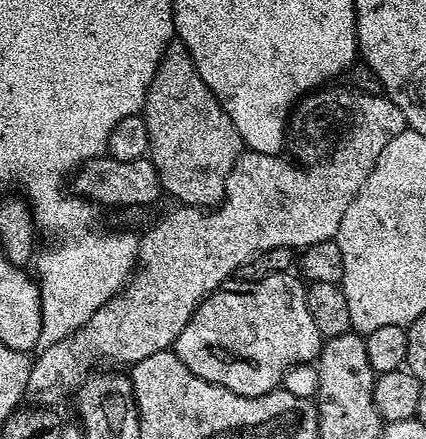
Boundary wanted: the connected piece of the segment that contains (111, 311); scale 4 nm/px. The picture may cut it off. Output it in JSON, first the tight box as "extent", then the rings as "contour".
{"extent":[25,88,407,406],"contour":[[[346,88],[309,93],[310,104],[330,104],[330,108],[326,108],[326,116],[330,116],[330,120],[342,120],[342,116],[346,116],[346,124],[350,124],[350,140],[346,140],[346,144],[342,144],[342,152],[334,156],[334,164],[326,164],[326,168],[314,168],[314,172],[301,172],[293,162],[281,155],[243,151],[236,166],[232,166],[232,174],[228,174],[226,196],[221,204],[213,210],[175,207],[175,212],[168,213],[159,224],[141,233],[136,267],[122,291],[104,302],[104,306],[84,327],[78,328],[68,338],[41,349],[37,353],[39,356],[33,357],[25,399],[34,406],[58,406],[70,391],[71,395],[85,381],[82,379],[86,375],[91,375],[90,370],[98,356],[102,360],[115,360],[118,364],[133,366],[151,354],[173,349],[180,330],[188,326],[192,314],[202,305],[203,298],[223,287],[229,281],[226,279],[233,277],[241,264],[251,263],[256,254],[276,246],[301,250],[316,242],[335,239],[344,212],[364,185],[381,148],[407,129],[400,106],[391,102],[389,96]]]}

